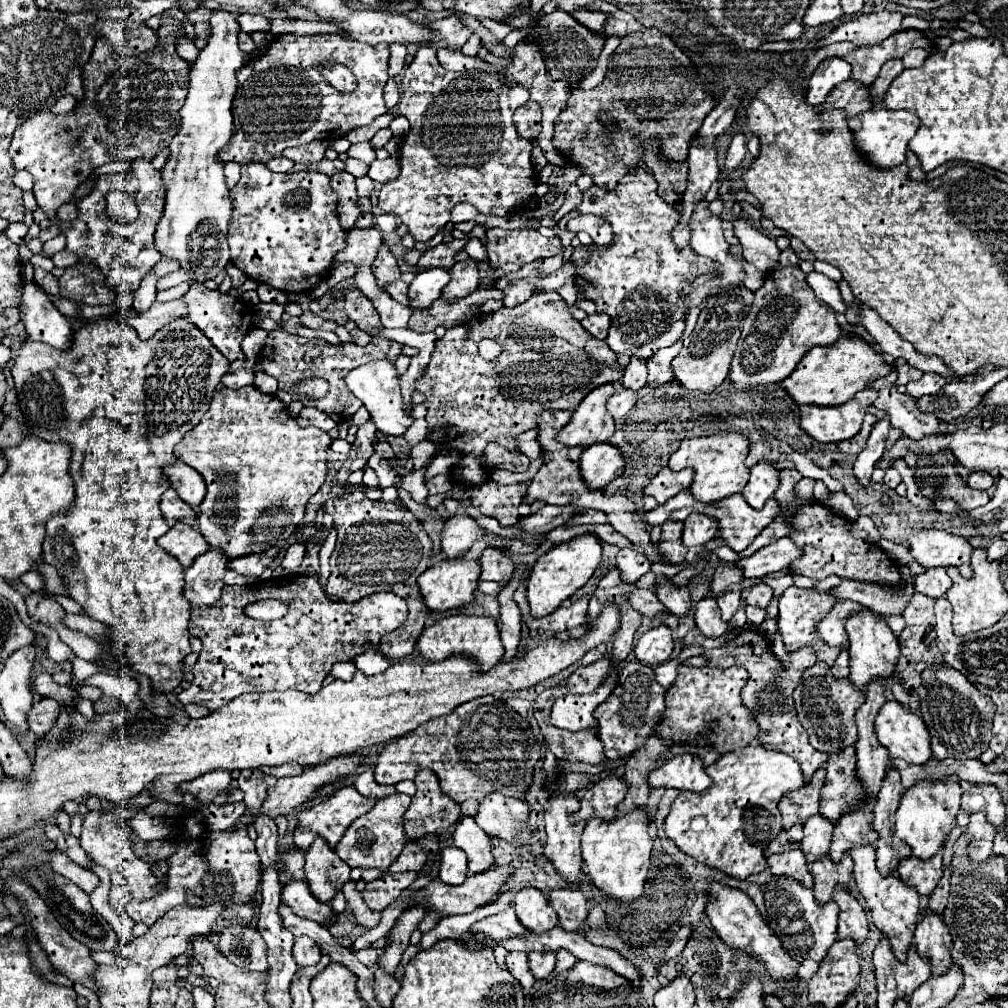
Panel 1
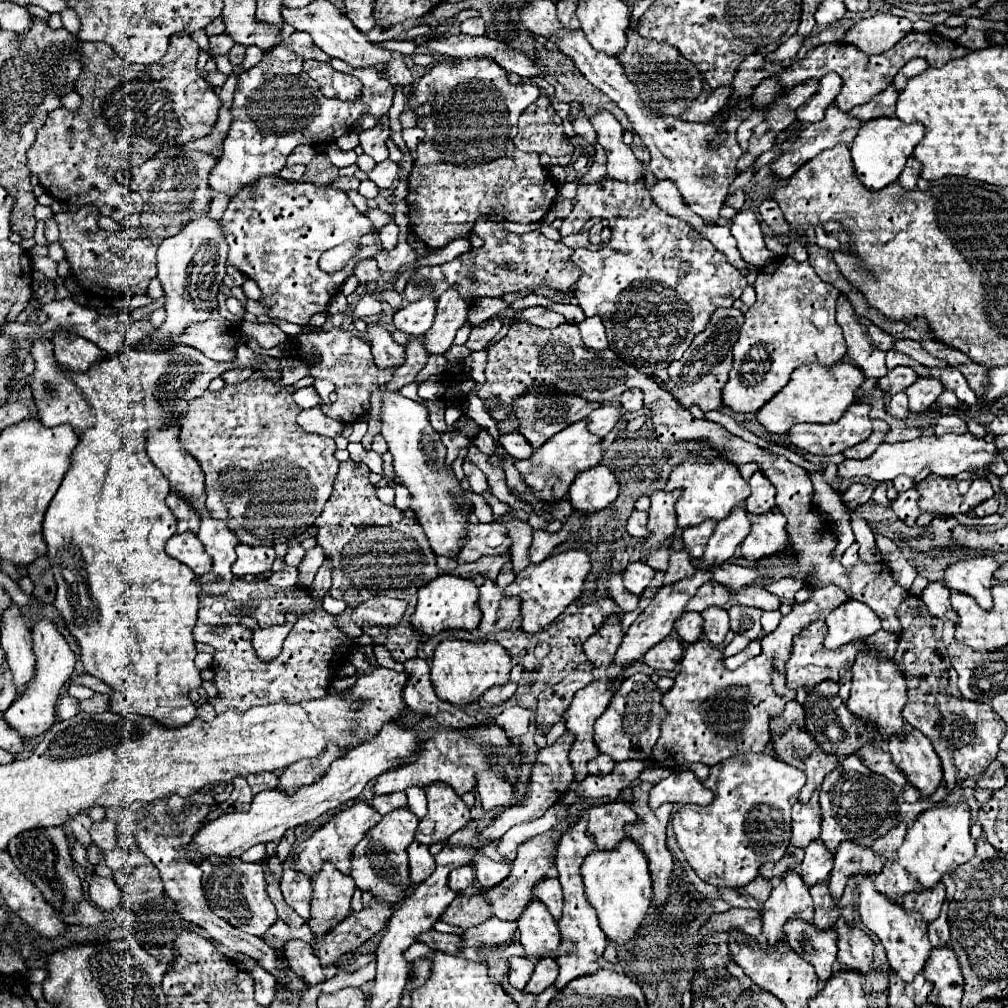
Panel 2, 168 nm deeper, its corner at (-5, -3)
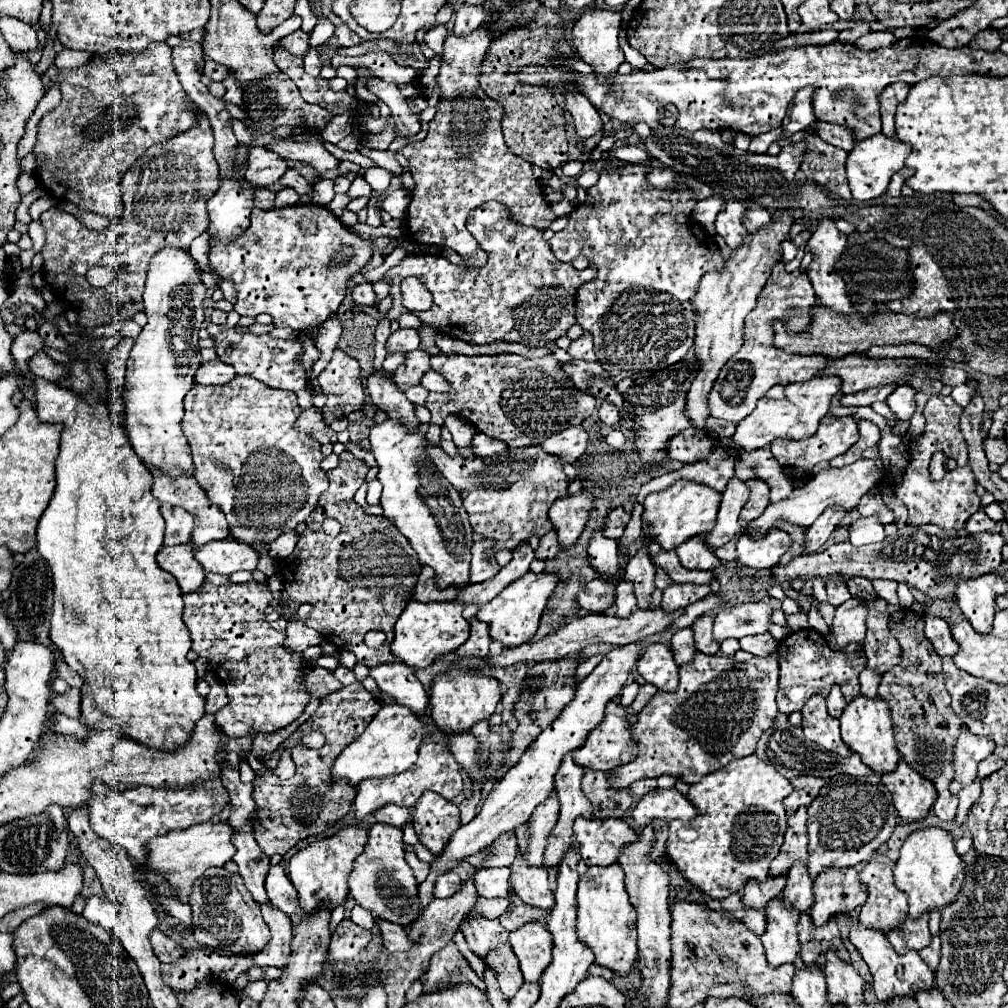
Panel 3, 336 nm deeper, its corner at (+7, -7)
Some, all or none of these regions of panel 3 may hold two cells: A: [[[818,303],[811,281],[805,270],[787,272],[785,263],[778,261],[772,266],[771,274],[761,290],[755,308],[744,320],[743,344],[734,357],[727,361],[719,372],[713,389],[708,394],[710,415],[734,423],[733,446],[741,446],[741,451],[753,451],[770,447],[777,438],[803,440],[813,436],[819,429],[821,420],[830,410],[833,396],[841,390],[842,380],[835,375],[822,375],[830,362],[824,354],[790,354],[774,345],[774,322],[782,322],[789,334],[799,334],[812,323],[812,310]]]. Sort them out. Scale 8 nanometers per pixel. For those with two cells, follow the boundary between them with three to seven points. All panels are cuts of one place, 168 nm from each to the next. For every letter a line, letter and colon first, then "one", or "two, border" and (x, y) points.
A: two, border (821, 375), (817, 374), (804, 381), (773, 385), (758, 400), (755, 407), (735, 425)

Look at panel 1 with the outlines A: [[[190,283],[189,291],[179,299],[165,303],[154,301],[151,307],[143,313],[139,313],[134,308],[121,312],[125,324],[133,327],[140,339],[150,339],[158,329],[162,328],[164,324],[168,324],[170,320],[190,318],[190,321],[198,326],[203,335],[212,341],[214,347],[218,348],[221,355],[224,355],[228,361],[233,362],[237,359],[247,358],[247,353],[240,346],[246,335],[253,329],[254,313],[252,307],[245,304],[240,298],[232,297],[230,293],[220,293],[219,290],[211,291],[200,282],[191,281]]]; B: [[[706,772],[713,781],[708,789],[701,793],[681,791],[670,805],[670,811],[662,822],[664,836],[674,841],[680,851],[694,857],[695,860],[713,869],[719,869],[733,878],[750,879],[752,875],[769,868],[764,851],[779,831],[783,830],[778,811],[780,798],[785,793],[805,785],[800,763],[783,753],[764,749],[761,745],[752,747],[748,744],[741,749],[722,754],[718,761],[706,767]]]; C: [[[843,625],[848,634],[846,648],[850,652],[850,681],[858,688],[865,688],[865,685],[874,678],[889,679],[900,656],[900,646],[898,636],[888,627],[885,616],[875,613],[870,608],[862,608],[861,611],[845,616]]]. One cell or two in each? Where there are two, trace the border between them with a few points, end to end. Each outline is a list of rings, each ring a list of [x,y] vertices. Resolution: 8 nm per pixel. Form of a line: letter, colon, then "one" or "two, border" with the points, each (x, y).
A: one
B: one
C: one

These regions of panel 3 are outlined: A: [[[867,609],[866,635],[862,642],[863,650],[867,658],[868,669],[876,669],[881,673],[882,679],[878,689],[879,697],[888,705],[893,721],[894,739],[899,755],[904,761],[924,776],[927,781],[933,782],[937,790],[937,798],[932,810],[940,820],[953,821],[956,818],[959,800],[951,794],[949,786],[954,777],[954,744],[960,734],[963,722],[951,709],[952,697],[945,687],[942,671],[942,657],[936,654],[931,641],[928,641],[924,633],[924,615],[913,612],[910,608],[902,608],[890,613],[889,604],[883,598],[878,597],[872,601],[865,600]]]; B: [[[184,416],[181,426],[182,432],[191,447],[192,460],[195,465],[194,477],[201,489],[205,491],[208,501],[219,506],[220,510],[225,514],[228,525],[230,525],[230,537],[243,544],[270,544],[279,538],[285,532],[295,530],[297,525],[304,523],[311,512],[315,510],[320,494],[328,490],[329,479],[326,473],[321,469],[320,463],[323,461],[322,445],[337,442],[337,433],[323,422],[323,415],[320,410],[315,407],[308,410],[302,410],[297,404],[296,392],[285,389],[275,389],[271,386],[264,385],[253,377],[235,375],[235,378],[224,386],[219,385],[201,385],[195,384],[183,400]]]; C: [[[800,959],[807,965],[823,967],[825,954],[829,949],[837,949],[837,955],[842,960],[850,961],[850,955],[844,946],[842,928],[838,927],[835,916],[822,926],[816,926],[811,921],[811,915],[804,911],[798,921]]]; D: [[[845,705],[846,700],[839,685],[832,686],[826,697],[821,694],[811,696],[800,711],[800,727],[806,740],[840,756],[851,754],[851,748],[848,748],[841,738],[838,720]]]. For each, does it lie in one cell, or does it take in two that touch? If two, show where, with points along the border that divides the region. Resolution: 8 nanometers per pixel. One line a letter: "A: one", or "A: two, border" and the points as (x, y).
A: two, border (890, 613), (887, 627), (899, 644), (901, 655), (899, 661), (882, 675)
B: two, border (302, 410), (294, 420), (293, 427), (296, 430), (311, 435), (322, 444)
C: one
D: two, border (826, 697), (826, 709), (830, 715), (837, 719)

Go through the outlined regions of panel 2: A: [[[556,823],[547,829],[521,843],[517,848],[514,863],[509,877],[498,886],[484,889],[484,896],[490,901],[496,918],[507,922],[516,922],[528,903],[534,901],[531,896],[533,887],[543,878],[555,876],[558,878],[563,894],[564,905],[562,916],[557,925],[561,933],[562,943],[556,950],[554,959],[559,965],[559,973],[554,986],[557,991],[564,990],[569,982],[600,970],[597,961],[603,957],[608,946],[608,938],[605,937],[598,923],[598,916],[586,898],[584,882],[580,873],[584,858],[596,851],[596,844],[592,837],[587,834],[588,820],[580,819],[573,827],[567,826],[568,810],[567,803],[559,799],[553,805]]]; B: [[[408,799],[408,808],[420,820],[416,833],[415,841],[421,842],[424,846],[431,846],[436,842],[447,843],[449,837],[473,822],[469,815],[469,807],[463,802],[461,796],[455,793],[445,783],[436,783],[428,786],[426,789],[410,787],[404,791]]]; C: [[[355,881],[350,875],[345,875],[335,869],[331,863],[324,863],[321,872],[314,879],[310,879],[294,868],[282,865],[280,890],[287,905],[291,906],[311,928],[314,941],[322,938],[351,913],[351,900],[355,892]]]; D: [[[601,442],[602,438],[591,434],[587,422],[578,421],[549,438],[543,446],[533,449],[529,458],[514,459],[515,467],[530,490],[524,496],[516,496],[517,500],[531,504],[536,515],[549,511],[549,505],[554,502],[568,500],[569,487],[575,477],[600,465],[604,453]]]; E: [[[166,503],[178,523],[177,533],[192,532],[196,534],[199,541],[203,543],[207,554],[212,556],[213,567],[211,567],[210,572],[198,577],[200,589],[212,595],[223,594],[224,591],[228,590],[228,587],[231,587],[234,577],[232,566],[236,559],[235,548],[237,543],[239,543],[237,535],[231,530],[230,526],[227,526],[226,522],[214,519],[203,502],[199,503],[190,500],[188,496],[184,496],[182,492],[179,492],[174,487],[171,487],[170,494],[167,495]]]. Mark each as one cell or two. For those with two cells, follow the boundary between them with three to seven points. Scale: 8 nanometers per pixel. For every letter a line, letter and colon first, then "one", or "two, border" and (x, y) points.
A: two, border (567, 826), (555, 846), (555, 854), (553, 856), (555, 875)
B: two, border (424, 789), (427, 811), (420, 821)
C: two, border (312, 879), (309, 916), (306, 920)
D: one
E: two, border (170, 493), (181, 496), (198, 513), (200, 519), (196, 533)

